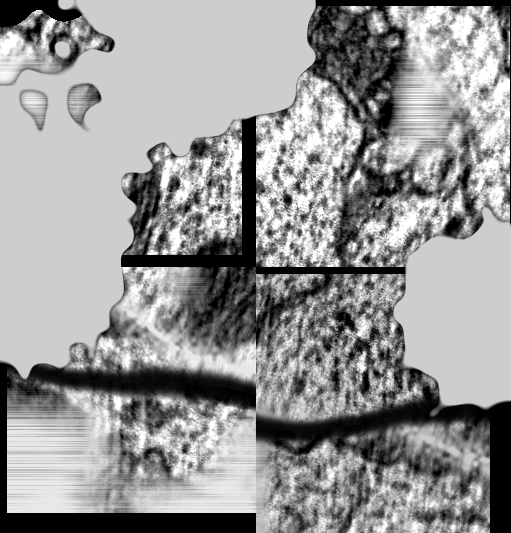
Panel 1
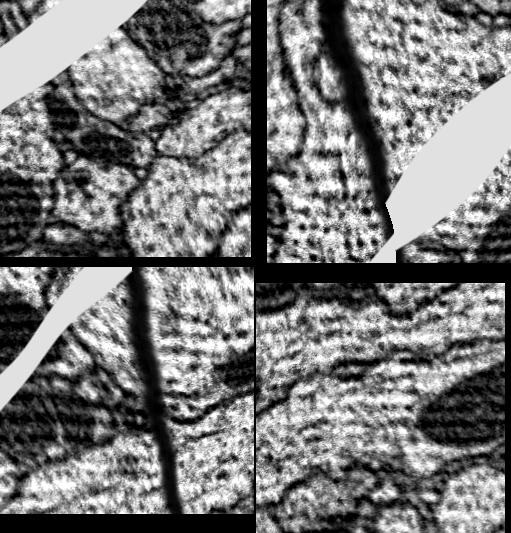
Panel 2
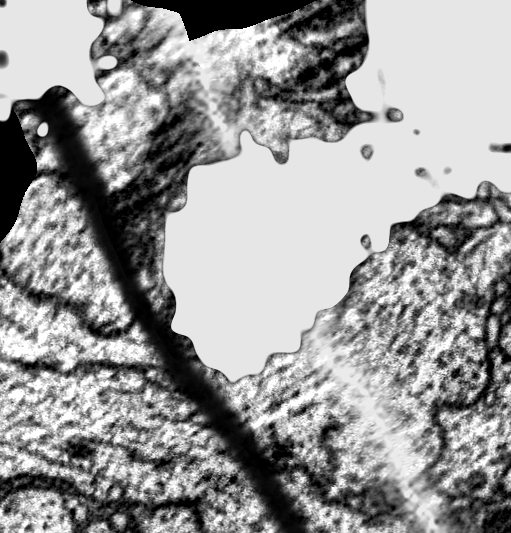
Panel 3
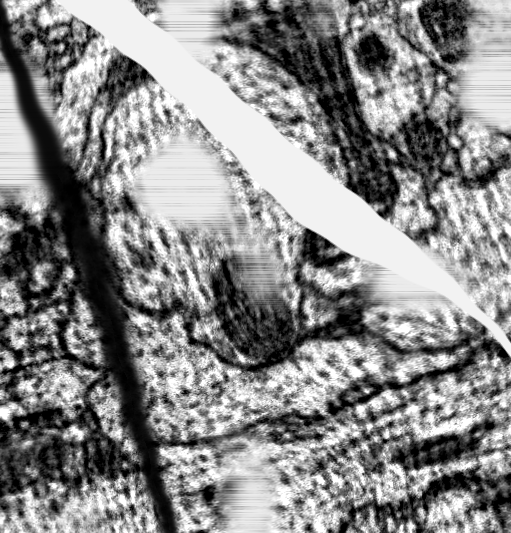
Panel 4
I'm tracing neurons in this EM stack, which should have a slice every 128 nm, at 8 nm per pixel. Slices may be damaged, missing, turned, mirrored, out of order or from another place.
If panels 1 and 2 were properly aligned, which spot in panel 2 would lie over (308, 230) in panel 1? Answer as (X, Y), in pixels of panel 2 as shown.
(398, 134)

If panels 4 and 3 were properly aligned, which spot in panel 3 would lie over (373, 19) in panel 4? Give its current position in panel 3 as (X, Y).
(138, 73)

